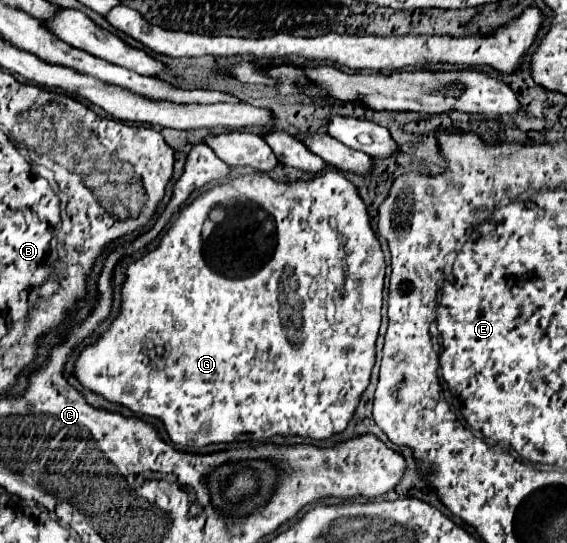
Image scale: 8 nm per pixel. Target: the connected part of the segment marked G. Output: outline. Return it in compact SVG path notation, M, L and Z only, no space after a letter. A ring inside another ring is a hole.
M262 172L234 178L224 186L214 186L194 202L182 206L160 246L148 252L142 260L136 260L128 266L128 278L122 290L122 314L112 322L112 326L100 336L96 344L82 350L74 374L86 388L110 402L124 404L135 415L160 418L170 440L180 446L232 442L240 434L254 434L256 440L270 438L274 434L298 434L316 440L328 438L348 426L352 412L368 386L374 366L376 336L382 318L380 310L384 270L384 254L380 250L376 234L370 228L366 206L358 196L354 184L350 184L342 172L324 172L310 182L294 184L276 182Z

